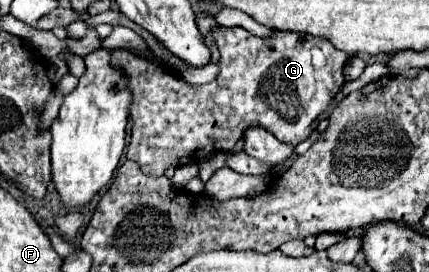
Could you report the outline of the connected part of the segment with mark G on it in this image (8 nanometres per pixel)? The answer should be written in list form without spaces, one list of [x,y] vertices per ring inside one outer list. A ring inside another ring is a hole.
[[[215,28],[211,32],[221,52],[221,72],[217,80],[213,80],[209,86],[189,86],[177,74],[167,72],[163,66],[155,66],[149,60],[135,58],[129,52],[121,52],[125,54],[121,58],[117,58],[117,50],[111,52],[113,64],[123,66],[133,92],[133,126],[131,142],[127,146],[127,158],[135,160],[149,176],[163,176],[163,172],[171,166],[177,168],[181,164],[197,164],[209,154],[233,148],[247,124],[261,124],[265,130],[275,134],[277,140],[297,146],[313,134],[317,116],[329,108],[331,100],[345,84],[341,72],[347,64],[347,54],[331,48],[327,40],[279,30],[273,32],[273,36],[269,38],[251,36],[243,28]]]

